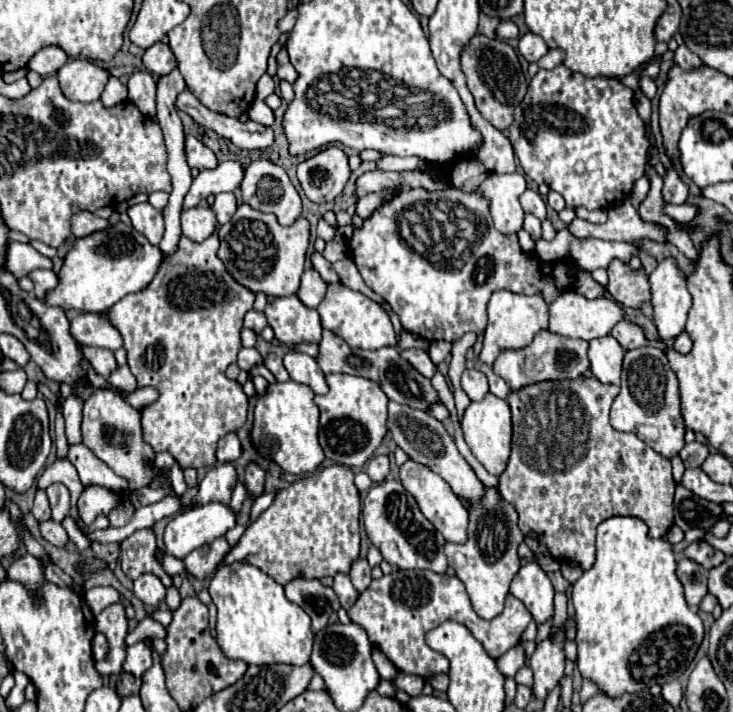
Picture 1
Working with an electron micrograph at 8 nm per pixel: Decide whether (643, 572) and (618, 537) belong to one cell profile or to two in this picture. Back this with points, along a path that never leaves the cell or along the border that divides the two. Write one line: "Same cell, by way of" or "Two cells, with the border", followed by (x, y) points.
Same cell, by way of (627, 554)

